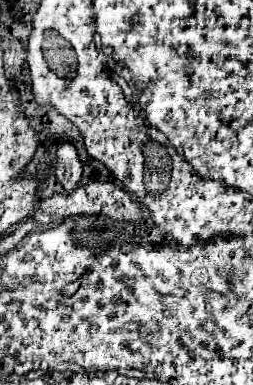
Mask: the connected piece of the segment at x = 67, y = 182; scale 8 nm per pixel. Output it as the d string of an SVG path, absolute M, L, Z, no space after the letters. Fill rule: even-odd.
M61 143L57 149L57 161L55 161L55 177L63 185L65 191L71 191L81 181L83 165L79 161L77 149L71 143Z

